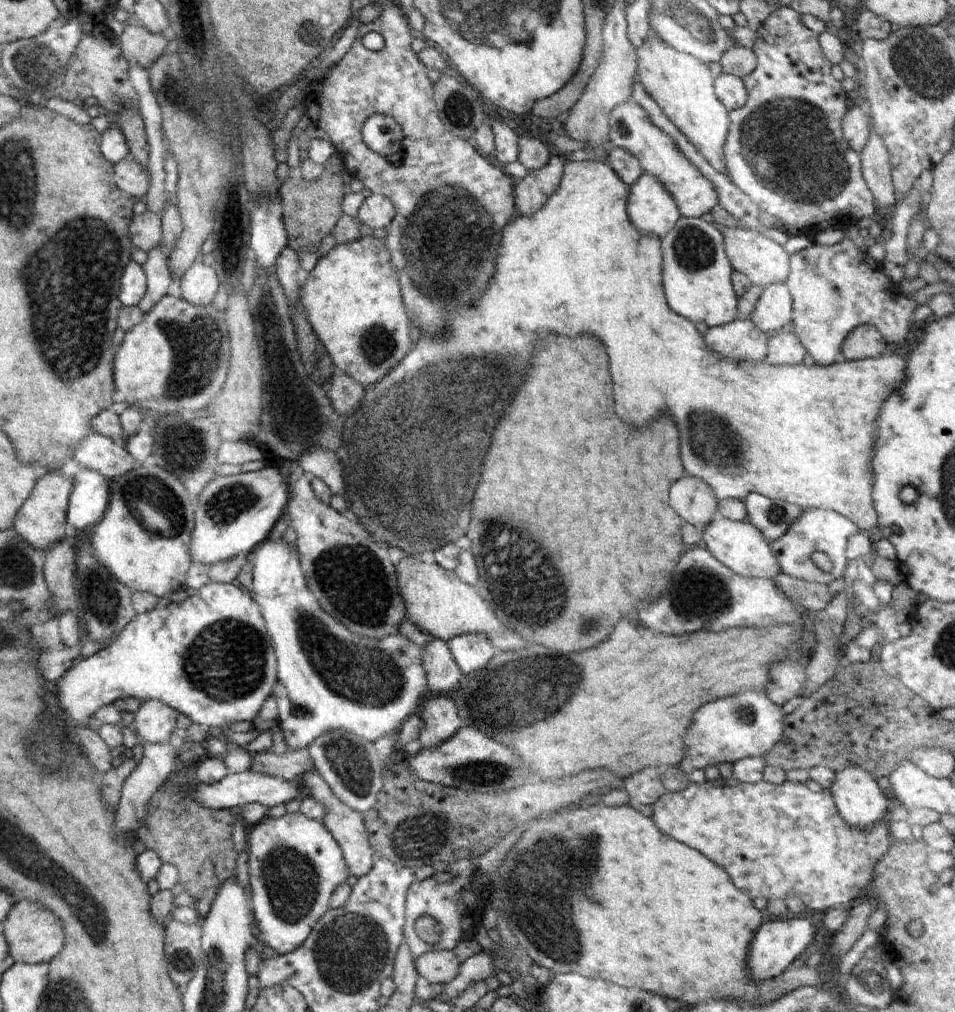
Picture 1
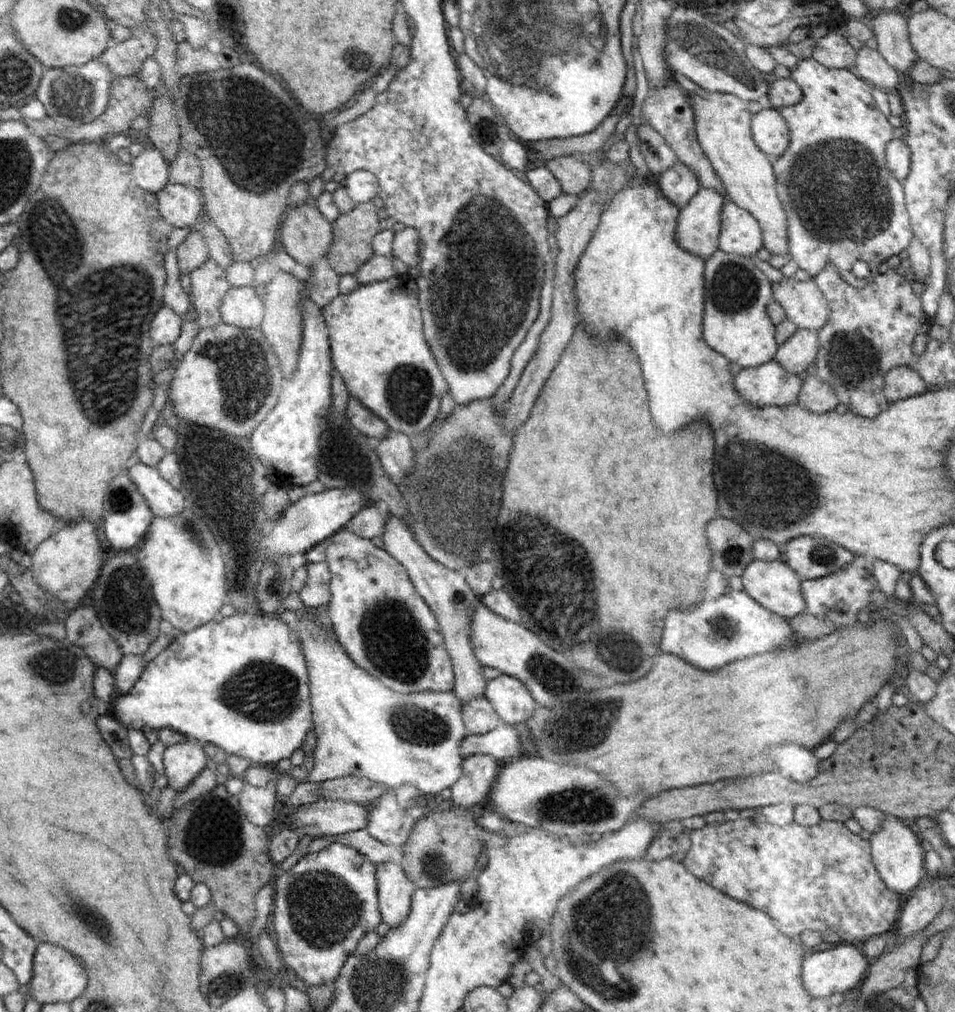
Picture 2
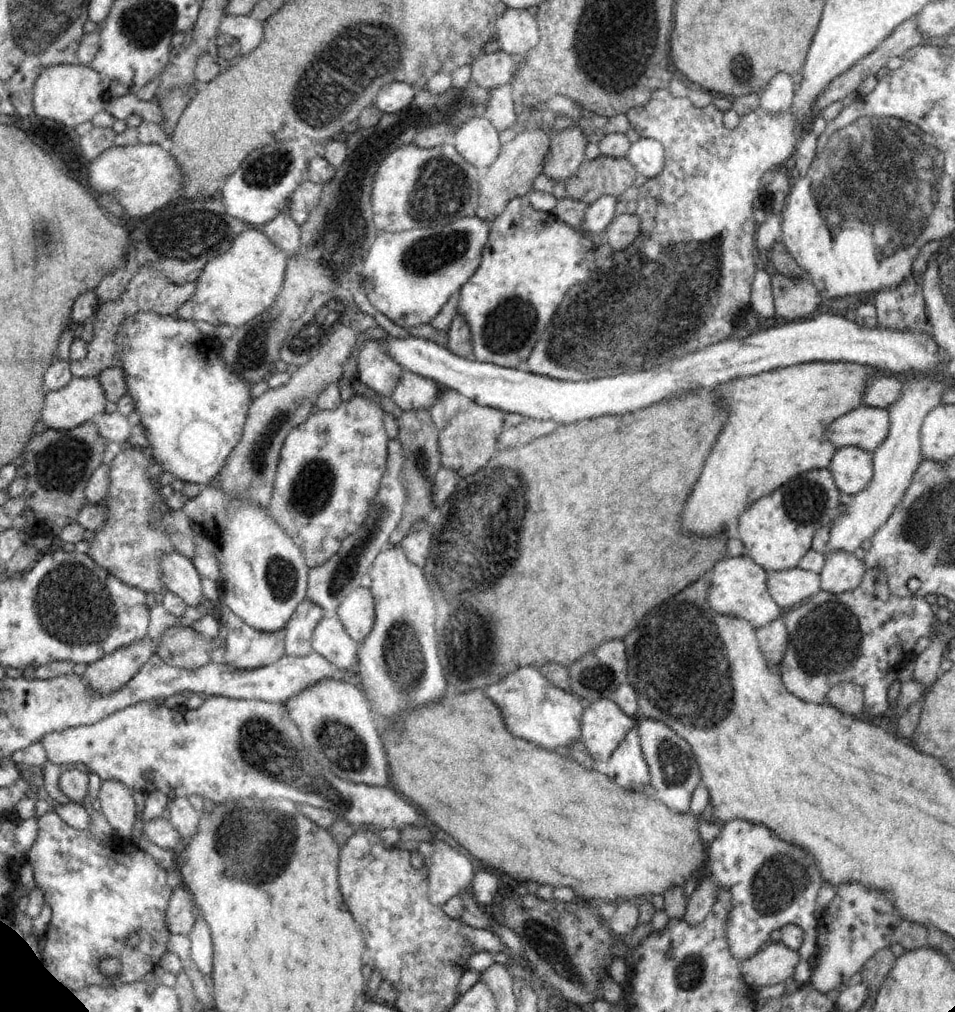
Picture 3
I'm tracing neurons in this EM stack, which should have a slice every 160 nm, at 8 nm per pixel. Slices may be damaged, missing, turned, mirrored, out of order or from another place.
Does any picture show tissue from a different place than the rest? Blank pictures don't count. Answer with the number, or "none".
none

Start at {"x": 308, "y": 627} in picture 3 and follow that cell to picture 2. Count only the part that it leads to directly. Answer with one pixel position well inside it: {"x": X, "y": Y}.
{"x": 480, "y": 718}

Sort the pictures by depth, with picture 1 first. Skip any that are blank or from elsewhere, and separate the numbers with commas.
1, 2, 3

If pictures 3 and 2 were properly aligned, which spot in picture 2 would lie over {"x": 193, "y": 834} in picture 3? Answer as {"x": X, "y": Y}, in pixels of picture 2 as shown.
{"x": 575, "y": 971}

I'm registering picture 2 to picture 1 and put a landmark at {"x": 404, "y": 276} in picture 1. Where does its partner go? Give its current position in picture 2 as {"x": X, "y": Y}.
{"x": 444, "y": 310}

